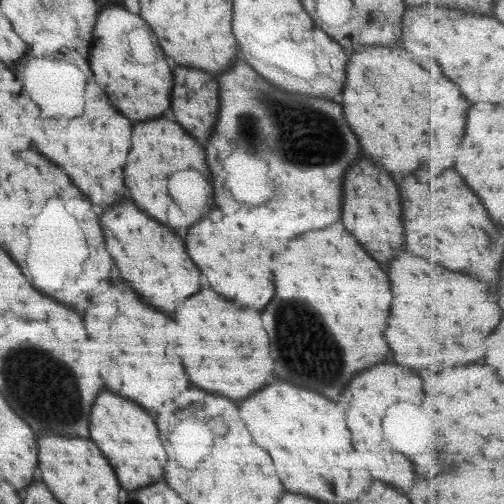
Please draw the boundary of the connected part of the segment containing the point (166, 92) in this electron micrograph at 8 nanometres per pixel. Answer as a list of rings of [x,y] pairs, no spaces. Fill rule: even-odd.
[[[111,6],[101,10],[97,16],[89,50],[89,66],[105,96],[109,96],[111,104],[121,112],[121,116],[131,122],[157,118],[170,108],[170,93],[174,83],[172,72],[161,48],[151,40],[153,36],[149,34],[147,24],[123,8]]]

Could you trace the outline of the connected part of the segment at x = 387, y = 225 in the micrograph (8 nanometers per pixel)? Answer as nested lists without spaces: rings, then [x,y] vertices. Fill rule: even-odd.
[[[365,158],[355,162],[346,170],[342,181],[343,226],[345,230],[377,260],[379,264],[391,262],[403,246],[403,228],[401,228],[401,198],[397,194],[391,178]],[[353,212],[353,214],[351,214]]]

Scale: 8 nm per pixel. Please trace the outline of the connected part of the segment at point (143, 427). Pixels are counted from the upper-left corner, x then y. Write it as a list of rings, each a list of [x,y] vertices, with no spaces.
[[[101,392],[91,408],[89,418],[89,436],[97,444],[97,448],[103,452],[105,460],[115,470],[117,482],[123,490],[137,490],[145,484],[153,484],[161,480],[163,466],[167,462],[167,456],[163,452],[163,446],[157,438],[155,422],[135,404],[113,396],[111,392]]]

